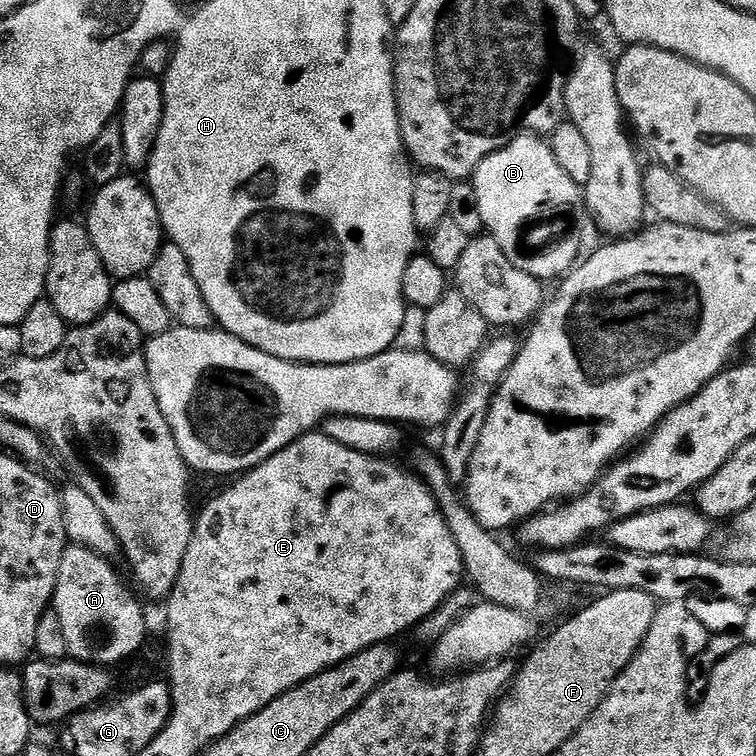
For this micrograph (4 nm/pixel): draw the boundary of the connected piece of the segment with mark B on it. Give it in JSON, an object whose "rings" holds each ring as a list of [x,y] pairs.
{"rings":[[[531,134],[517,136],[502,150],[490,154],[477,166],[474,183],[478,194],[478,211],[482,214],[484,223],[484,232],[492,236],[494,242],[498,242],[498,246],[502,246],[502,254],[506,254],[506,258],[510,258],[514,267],[518,270],[526,270],[526,274],[538,278],[541,282],[549,282],[548,280],[554,279],[555,276],[563,277],[572,271],[578,260],[576,255],[580,252],[578,237],[572,236],[569,240],[548,244],[541,252],[528,252],[523,240],[528,224],[534,223],[535,220],[548,220],[551,216],[556,215],[572,216],[579,208],[581,211],[585,207],[581,185],[576,184],[574,178],[570,178],[570,174],[566,174],[566,170],[562,170],[562,166],[558,166],[558,158],[554,158],[551,143]]]}

